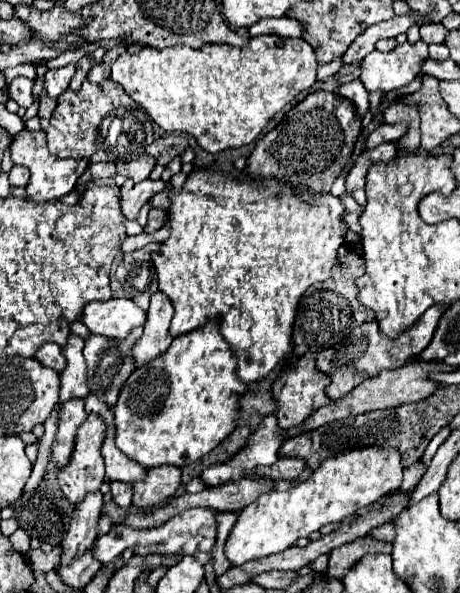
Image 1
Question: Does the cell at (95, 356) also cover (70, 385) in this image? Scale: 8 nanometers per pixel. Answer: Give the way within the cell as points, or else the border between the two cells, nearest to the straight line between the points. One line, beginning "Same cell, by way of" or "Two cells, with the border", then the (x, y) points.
Two cells, with the border (84, 340), (83, 355), (86, 361), (87, 385), (89, 386), (91, 393)

